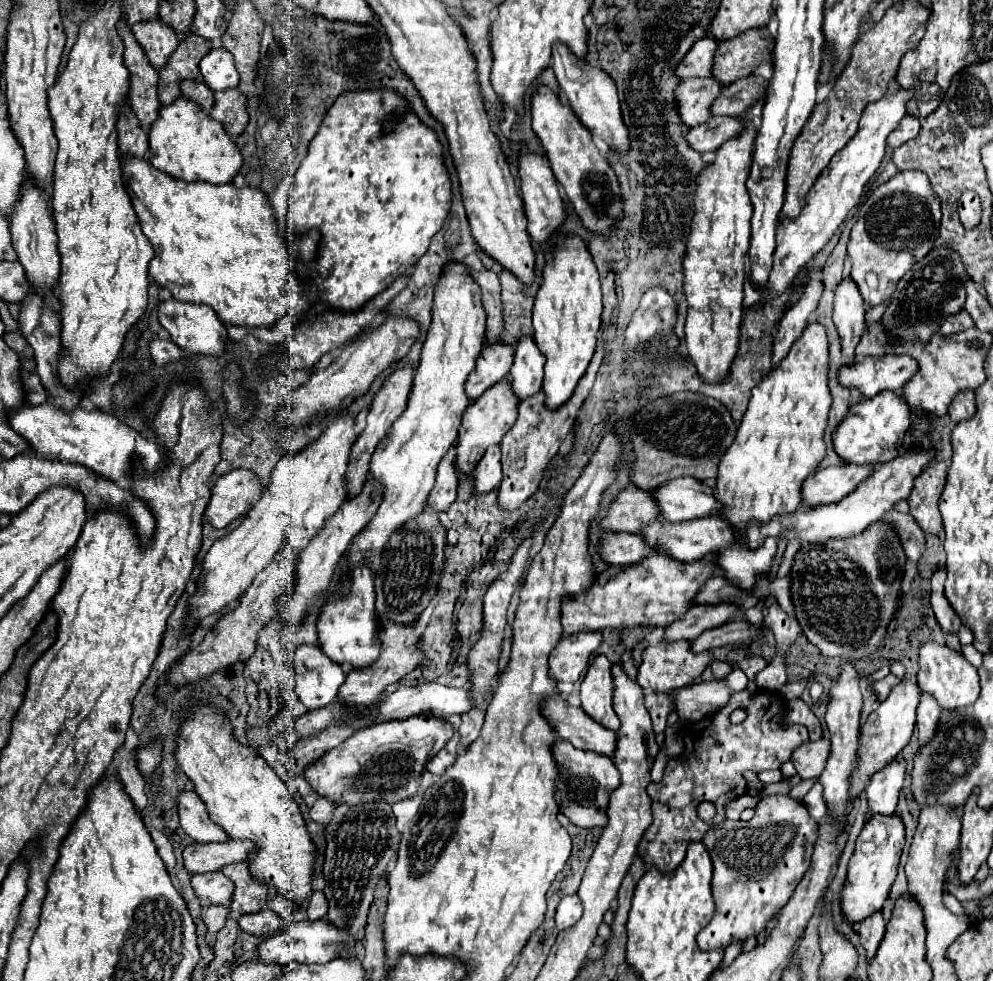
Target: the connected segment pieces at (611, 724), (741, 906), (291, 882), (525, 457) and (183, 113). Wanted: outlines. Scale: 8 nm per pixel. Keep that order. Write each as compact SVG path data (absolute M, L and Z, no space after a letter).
M598 655L580 685L580 699L582 709L602 727L618 731L620 719L612 707L614 699L614 677L612 677L612 663Z
M770 795L760 799L760 803L756 805L756 813L750 821L726 819L718 827L712 827L704 835L702 843L706 845L714 865L712 895L716 903L716 913L712 923L706 925L704 931L698 935L698 947L702 951L712 951L714 947L728 947L736 941L744 941L752 935L762 933L768 921L776 913L780 913L780 909L788 903L802 875L810 867L810 855L816 839L818 839L816 821L808 815L806 807L800 801L794 801L790 795Z
M208 705L192 711L180 729L176 761L200 795L198 797L192 789L186 789L178 797L180 827L198 843L228 841L230 837L252 841L256 847L248 857L252 877L258 883L274 887L292 901L308 899L312 895L312 871L318 851L300 807L292 801L288 787L266 761L256 757L252 747L234 739L232 727L220 711Z
M600 341L596 347L596 355L590 363L590 371L586 371L586 375L582 377L582 383L578 383L578 391L574 391L574 395L562 405L562 409L546 411L542 391L540 391L540 395L534 395L534 399L526 399L526 403L518 405L518 419L500 443L500 447L502 447L502 471L504 471L504 479L502 479L500 489L498 489L500 507L518 509L538 489L538 485L544 477L546 465L550 463L552 457L558 455L562 441L566 439L566 435L572 431L572 427L576 423L578 411L582 407L582 401L586 399L586 395L592 389L592 383L596 379L602 357L604 357L604 345Z
M176 99L172 105L160 109L158 119L150 129L150 163L166 175L182 181L208 181L208 183L232 183L244 165L244 157L228 133L214 123L196 103L188 99Z

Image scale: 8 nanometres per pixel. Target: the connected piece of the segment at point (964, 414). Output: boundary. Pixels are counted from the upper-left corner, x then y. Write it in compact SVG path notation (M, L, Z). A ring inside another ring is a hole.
M962 391L960 395L956 395L954 403L948 409L948 415L954 423L972 419L974 413L976 413L976 397L972 391Z

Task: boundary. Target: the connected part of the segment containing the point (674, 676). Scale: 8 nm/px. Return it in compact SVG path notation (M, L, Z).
M660 641L658 645L650 645L642 653L642 663L638 667L638 685L642 689L654 689L658 693L690 685L700 679L708 663L712 661L710 651L694 653L690 641Z

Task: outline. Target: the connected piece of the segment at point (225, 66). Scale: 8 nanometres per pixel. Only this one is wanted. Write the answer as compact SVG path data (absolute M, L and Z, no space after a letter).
M214 47L202 61L200 61L200 73L204 77L204 83L216 93L230 87L236 87L240 77L234 67L232 55L224 47Z

